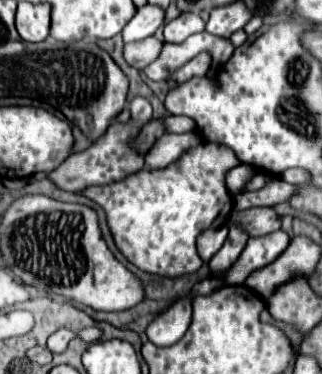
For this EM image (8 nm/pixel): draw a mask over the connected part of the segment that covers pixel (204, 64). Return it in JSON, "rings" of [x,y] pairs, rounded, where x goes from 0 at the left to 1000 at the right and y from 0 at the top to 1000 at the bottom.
{"rings":[[[621,142],[615,152],[602,152],[590,168],[578,168],[571,179],[559,179],[534,206],[547,206],[547,227],[553,222],[571,222],[571,217],[584,217],[584,211],[596,211],[596,206],[634,206],[640,201],[640,190],[652,184],[652,147],[640,147],[640,142]]]}

